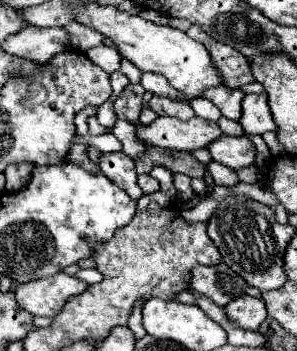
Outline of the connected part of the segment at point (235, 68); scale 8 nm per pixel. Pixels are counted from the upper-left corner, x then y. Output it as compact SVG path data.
M192 25L186 33L194 41L200 41L202 45L206 45L206 49L210 51L212 61L214 61L216 69L220 71L226 87L240 89L246 83L254 81L252 71L250 71L250 63L242 53L238 53L230 45L224 45L224 43L212 39L212 37L208 37L208 33L204 33L204 29L200 29L198 25Z

